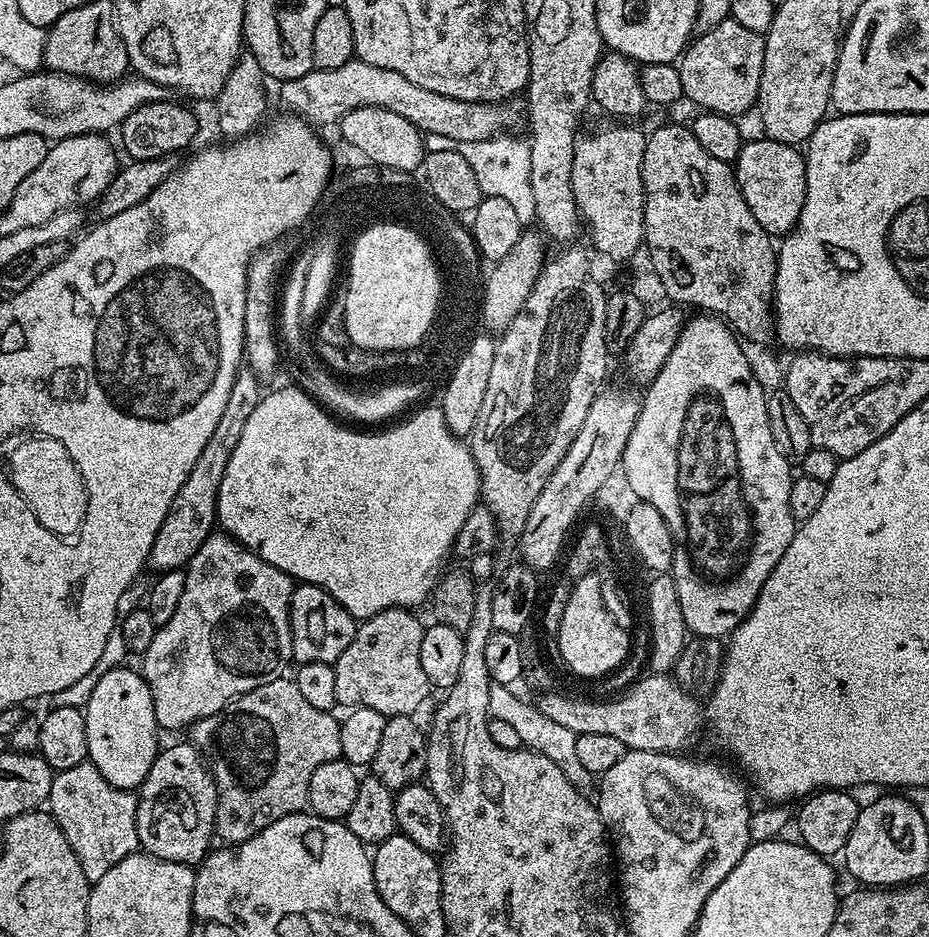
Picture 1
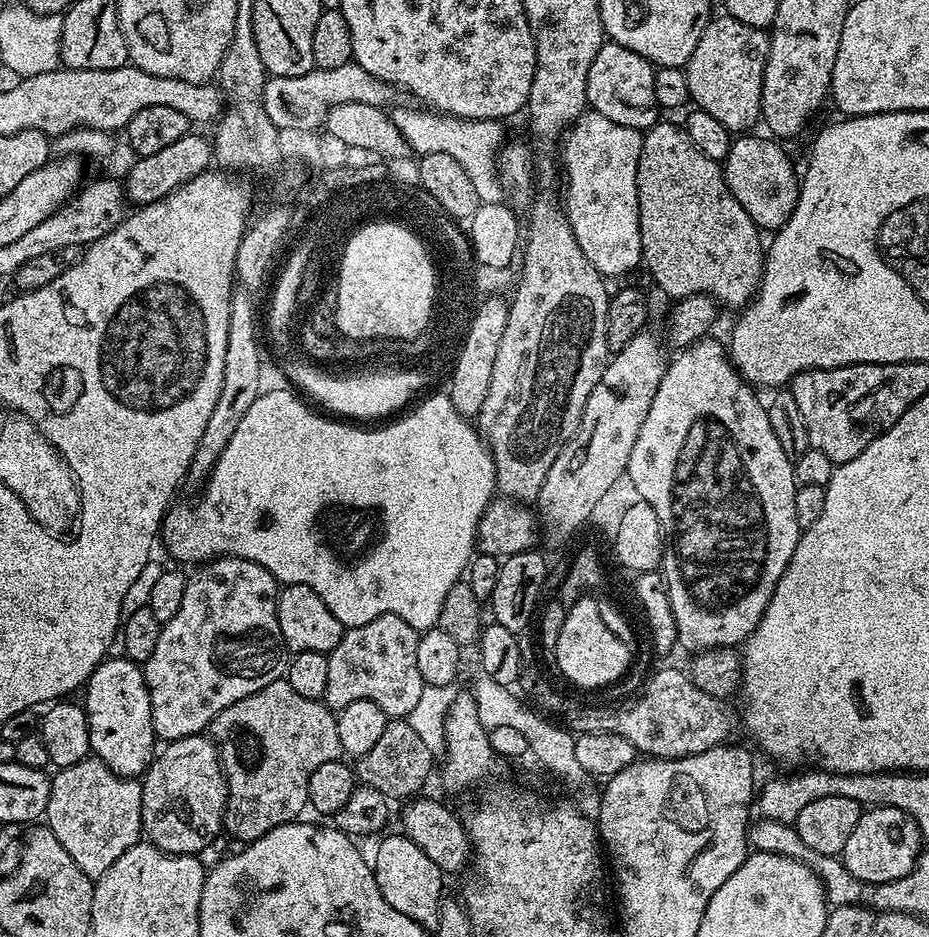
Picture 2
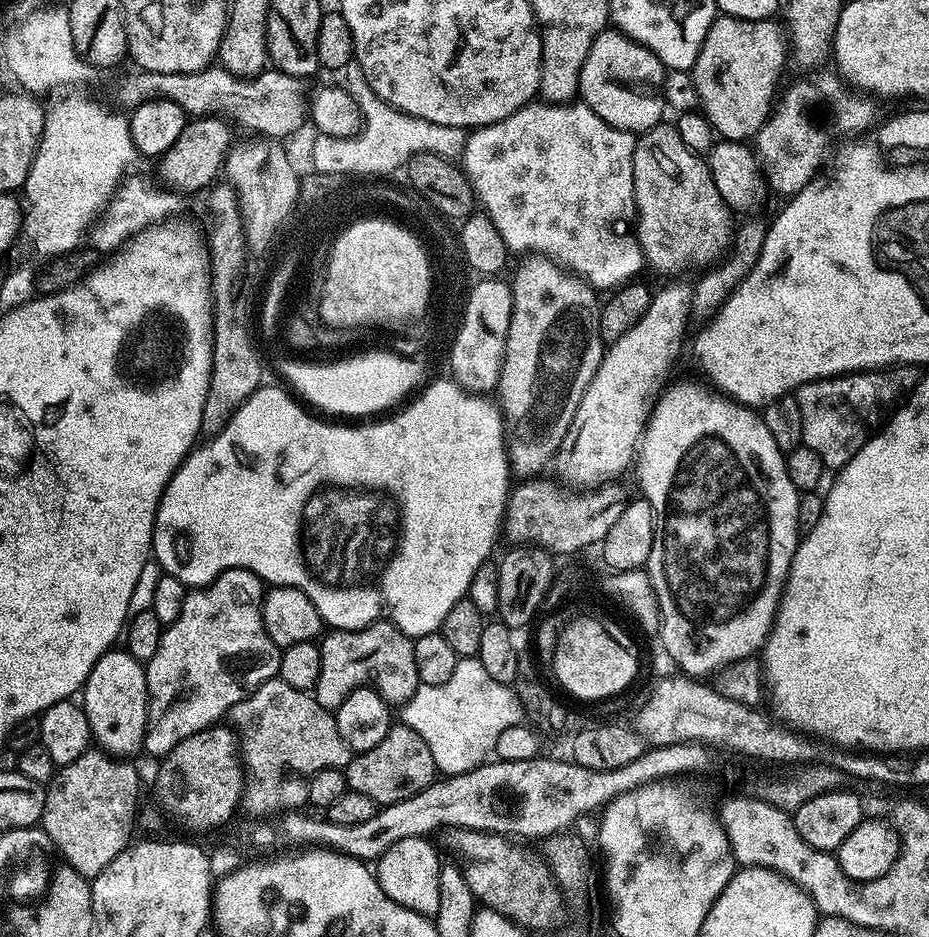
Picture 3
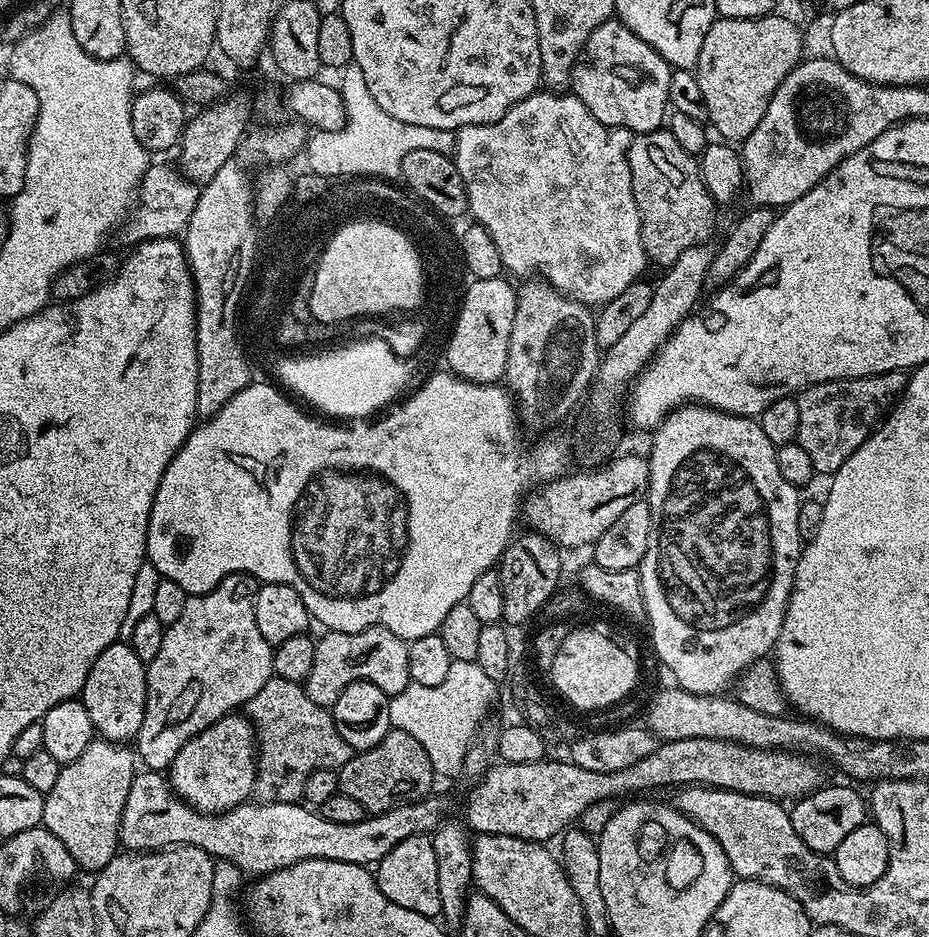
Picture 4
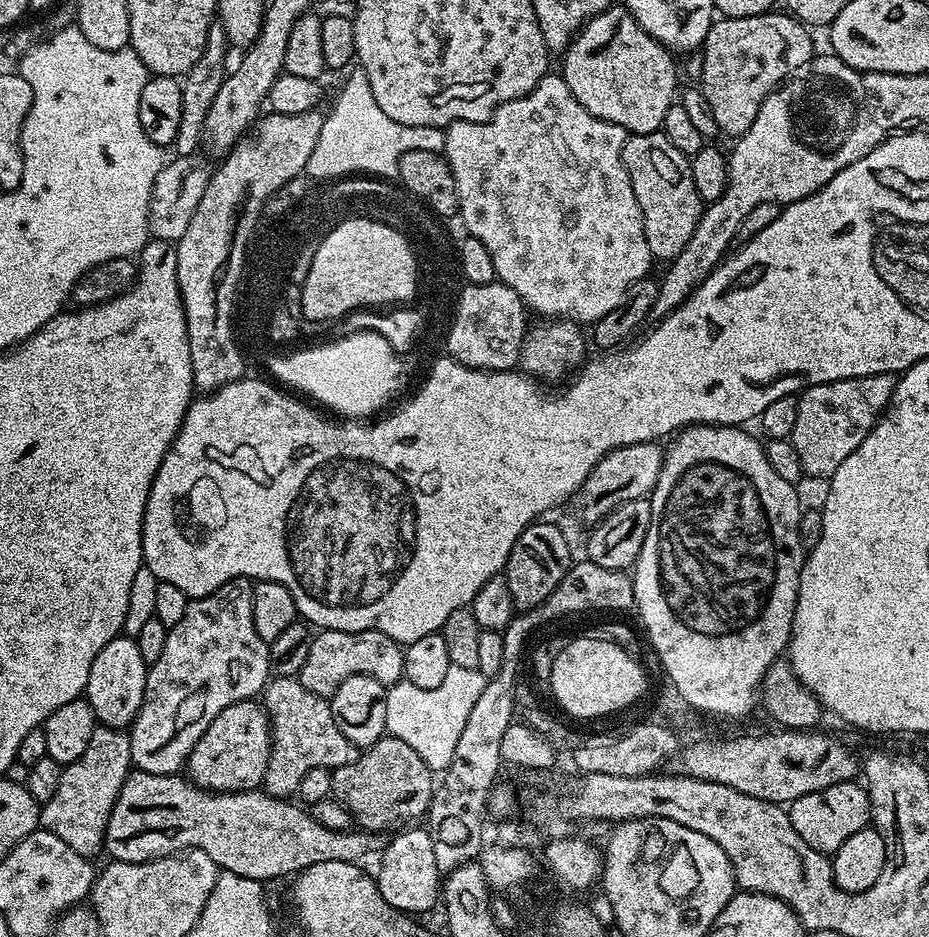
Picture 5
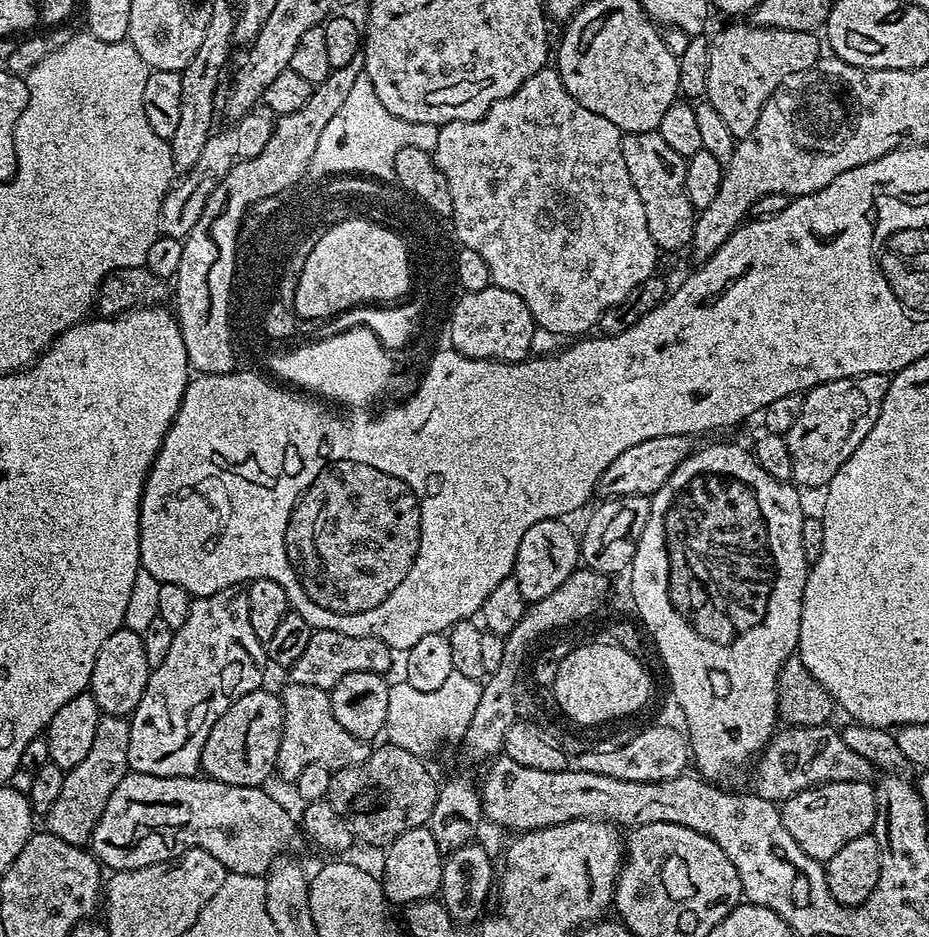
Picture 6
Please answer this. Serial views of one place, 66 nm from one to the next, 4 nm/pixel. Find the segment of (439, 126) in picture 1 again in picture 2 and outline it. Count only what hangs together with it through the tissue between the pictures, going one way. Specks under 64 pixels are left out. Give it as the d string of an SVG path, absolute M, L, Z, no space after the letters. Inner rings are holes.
M353 62L334 70L315 67L301 76L269 76L264 84L264 109L275 128L289 128L292 134L311 133L327 121L328 111L334 106L362 102L366 106L388 110L397 103L396 96L398 89L395 86L374 78L374 74Z

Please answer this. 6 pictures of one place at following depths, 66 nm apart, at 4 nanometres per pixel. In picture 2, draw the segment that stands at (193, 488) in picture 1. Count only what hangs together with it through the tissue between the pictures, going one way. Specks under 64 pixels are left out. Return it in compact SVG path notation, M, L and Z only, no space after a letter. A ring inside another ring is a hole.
M234 298L230 310L230 334L226 342L226 370L222 374L222 394L218 394L218 403L214 405L214 411L206 422L206 430L202 430L202 438L198 438L198 450L194 450L194 458L188 467L189 481L207 481L218 458L222 458L222 450L226 450L226 442L230 442L234 430L238 430L242 418L246 418L246 410L250 410L250 406L254 406L254 402L260 397L262 368L256 364L258 349L260 347L255 346L252 340L248 304Z

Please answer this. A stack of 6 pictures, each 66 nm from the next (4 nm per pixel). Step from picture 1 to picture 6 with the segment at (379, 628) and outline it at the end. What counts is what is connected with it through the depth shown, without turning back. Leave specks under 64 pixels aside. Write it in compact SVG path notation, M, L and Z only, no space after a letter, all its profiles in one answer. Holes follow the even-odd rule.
M317 628L313 631L305 652L298 658L298 662L292 664L290 680L293 684L330 690L335 684L342 682L346 674L355 672L388 674L392 668L392 656L394 656L393 649L388 648L386 642L382 642L379 638L351 636L338 630Z

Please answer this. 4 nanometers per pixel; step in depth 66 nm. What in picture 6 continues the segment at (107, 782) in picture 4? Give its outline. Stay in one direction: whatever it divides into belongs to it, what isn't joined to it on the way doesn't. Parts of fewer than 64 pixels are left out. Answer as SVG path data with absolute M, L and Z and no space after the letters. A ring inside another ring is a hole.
M101 715L98 730L94 734L94 746L90 746L86 758L82 758L78 766L67 769L64 773L60 797L54 802L54 806L50 806L46 817L47 831L62 838L62 842L84 846L91 841L94 826L98 826L98 818L102 818L106 802L110 802L110 794L114 794L118 782L122 782L122 778L130 770L129 746L129 721L122 716Z

